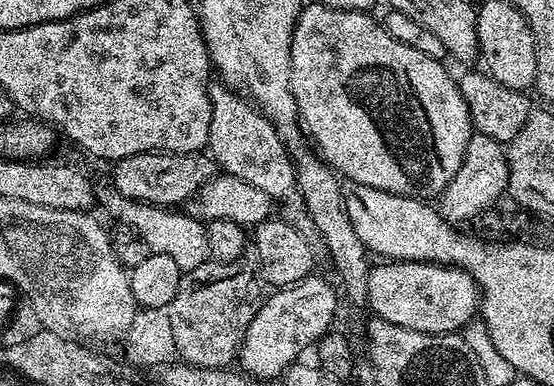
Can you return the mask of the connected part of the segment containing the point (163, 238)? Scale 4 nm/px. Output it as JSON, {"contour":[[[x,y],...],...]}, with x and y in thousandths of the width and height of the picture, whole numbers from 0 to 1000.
{"contour":[[[204,482],[179,487],[175,497],[177,526],[186,526],[200,549],[215,549],[213,567],[224,580],[238,580],[251,598],[255,617],[262,617],[267,645],[283,658],[305,658],[312,679],[332,699],[363,689],[377,674],[377,617],[374,585],[365,570],[354,570],[350,560],[327,544],[296,544],[292,536],[249,518],[235,518],[218,505]]]}

